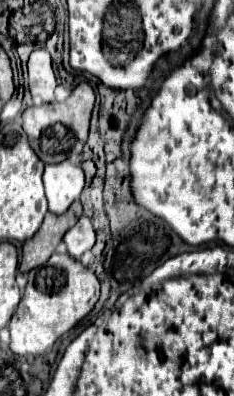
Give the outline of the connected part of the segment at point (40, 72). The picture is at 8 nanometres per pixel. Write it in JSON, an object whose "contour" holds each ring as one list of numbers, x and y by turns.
{"contour":[[35,49,29,57,27,71,29,71,27,81,29,81,31,95,41,97,45,103,55,101,57,79,55,79,55,71,51,65,51,55,45,49]]}

